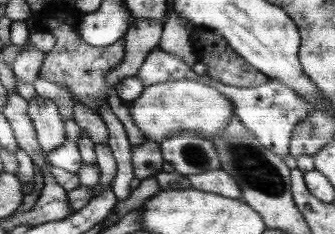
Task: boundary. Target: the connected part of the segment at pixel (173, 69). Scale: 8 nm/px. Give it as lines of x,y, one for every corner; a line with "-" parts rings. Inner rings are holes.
158,47
147,55
136,76
142,80
145,87
168,80
199,78
199,75
189,68
182,58

